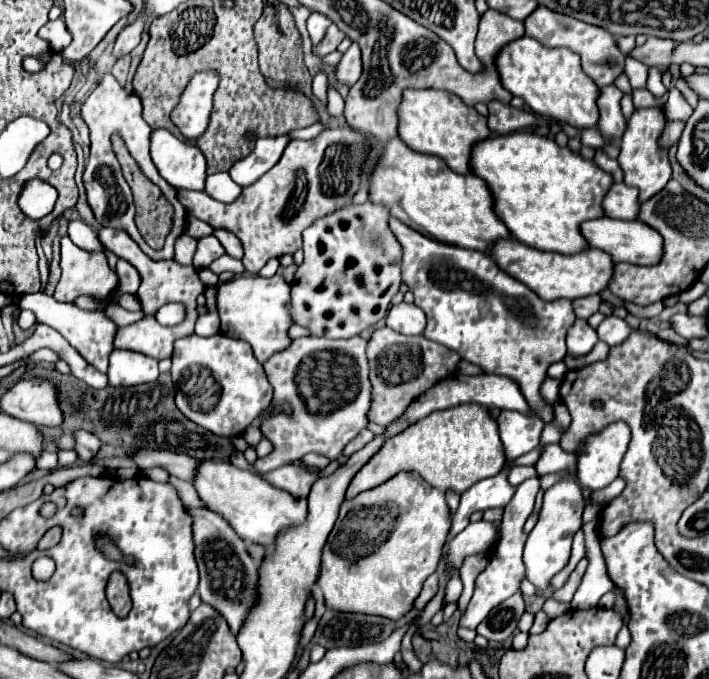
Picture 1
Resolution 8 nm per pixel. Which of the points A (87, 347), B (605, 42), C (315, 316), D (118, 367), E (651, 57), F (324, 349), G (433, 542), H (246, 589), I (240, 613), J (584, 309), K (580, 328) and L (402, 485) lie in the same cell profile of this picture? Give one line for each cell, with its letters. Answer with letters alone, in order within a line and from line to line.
A
B
C
D
E
F
G L
H I
J
K

